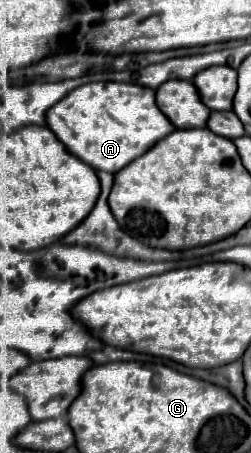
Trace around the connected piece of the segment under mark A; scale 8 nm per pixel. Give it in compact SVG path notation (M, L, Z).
M92 82L76 88L46 114L48 128L58 140L96 170L118 172L134 158L148 152L174 126L158 110L152 88L124 82Z

